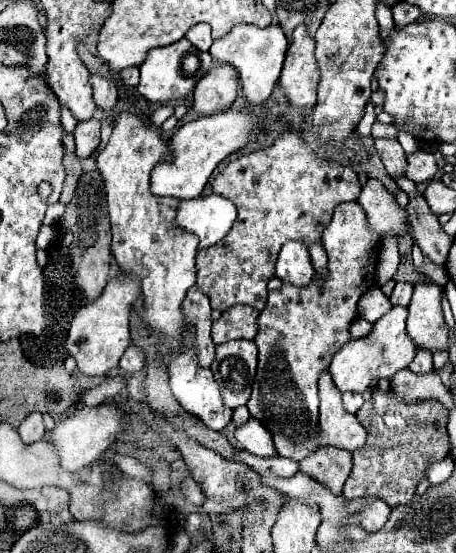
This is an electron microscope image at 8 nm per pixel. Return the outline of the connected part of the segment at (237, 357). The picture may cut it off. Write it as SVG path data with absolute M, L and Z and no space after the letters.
M233 340L217 346L211 370L229 408L247 404L255 380L255 366L257 348L253 340Z

